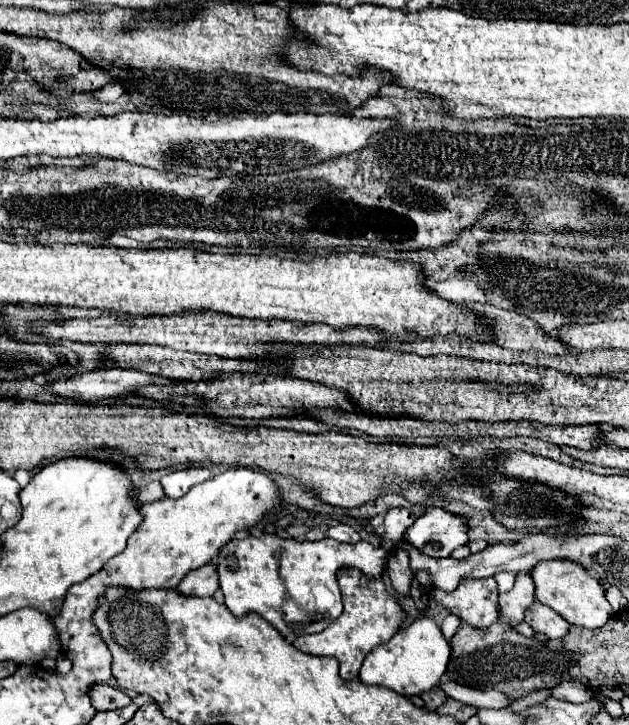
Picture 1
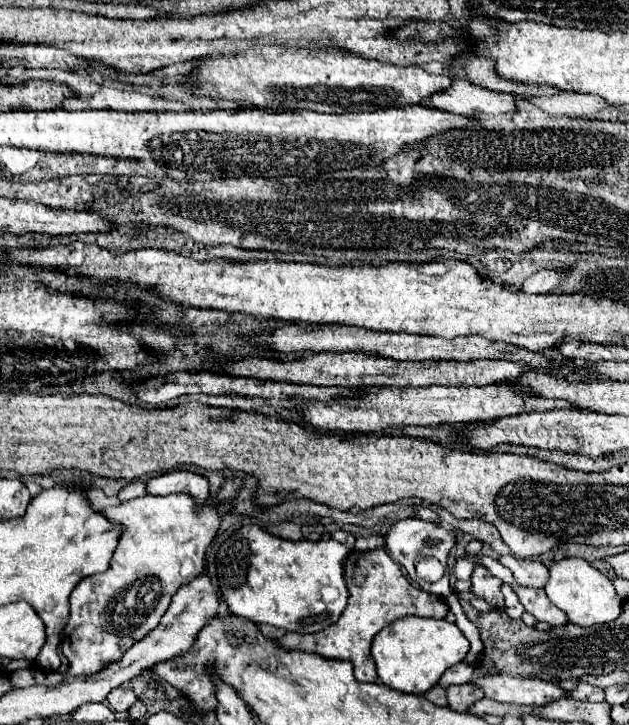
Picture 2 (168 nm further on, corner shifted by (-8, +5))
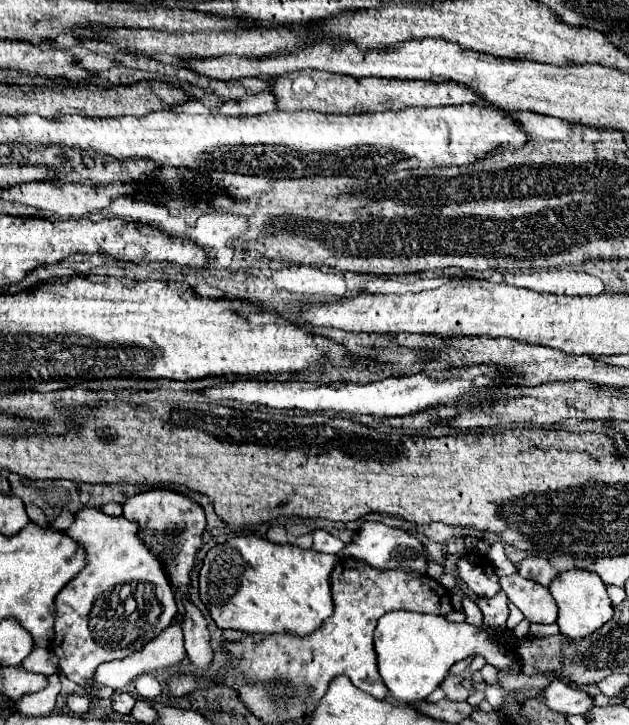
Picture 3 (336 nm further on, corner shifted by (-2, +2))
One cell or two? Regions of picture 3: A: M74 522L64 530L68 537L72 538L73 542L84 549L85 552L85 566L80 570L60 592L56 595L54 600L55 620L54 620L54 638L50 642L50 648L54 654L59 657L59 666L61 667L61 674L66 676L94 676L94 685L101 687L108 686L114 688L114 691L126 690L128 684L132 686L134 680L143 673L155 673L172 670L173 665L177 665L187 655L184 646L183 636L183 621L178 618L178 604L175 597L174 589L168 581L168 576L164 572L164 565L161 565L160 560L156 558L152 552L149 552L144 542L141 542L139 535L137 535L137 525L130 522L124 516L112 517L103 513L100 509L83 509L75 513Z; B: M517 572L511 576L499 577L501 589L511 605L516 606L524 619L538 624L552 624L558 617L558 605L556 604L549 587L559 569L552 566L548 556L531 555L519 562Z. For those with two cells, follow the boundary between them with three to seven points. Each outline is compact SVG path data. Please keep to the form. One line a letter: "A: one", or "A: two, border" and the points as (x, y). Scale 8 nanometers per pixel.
A: two, border (176, 619), (158, 636), (132, 655), (121, 659), (105, 661), (94, 671), (94, 676)
B: two, border (517, 572), (533, 579), (548, 587)

